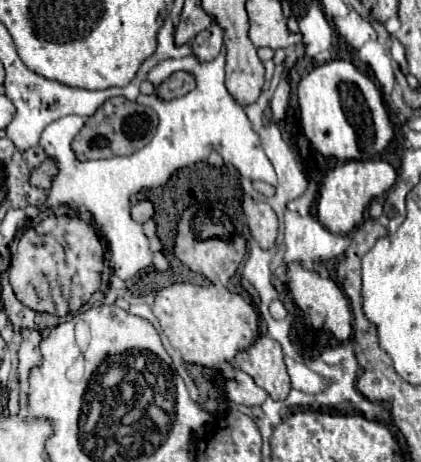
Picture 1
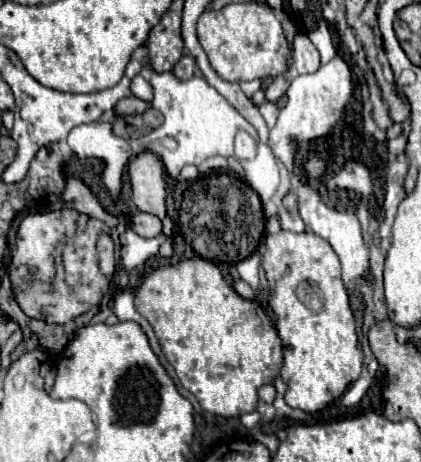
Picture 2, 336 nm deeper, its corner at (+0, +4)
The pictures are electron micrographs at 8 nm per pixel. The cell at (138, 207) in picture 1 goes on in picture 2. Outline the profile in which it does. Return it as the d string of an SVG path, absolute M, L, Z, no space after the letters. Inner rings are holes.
M138 212L134 214L132 218L132 230L144 238L154 238L162 232L162 222L160 218L156 218L154 214L144 214L144 212Z

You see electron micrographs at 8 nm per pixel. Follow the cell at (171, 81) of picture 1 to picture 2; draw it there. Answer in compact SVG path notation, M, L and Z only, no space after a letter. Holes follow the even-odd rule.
M130 96L130 98L124 98L120 100L116 106L114 106L114 114L116 116L128 116L128 114L142 114L144 110L148 108L146 102Z

